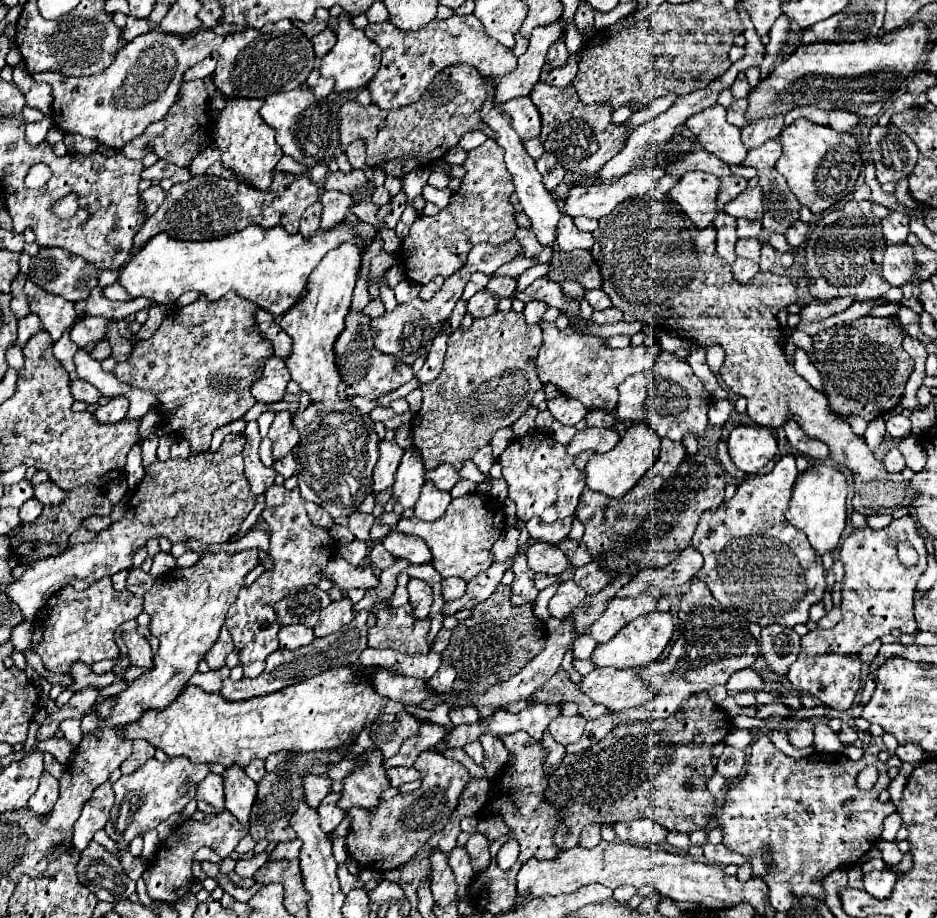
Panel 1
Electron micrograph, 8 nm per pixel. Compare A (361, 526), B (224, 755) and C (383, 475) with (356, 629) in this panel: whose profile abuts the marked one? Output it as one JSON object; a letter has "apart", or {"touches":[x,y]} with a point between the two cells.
{"A":"apart","B":{"touches":[284,687]},"C":"apart"}

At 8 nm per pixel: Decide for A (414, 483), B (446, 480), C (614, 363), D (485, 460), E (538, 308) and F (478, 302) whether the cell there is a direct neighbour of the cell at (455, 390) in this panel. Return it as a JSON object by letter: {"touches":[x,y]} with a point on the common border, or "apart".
{"A":{"touches":[420,455]},"B":{"touches":[443,463]},"C":{"touches":[537,353]},"D":{"touches":[479,449]},"E":{"touches":[527,320]},"F":{"touches":[486,316]}}

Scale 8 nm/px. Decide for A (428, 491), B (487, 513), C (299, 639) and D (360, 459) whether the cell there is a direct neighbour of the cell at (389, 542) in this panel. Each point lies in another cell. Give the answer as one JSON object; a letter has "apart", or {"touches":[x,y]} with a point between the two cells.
{"A":"apart","B":{"touches":[421,538]},"C":"apart","D":"apart"}

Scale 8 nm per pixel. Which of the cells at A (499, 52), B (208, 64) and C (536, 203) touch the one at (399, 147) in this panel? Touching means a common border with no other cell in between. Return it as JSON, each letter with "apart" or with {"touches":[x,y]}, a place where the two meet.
{"A":{"touches":[428,85]},"B":"apart","C":{"touches":[481,107]}}

